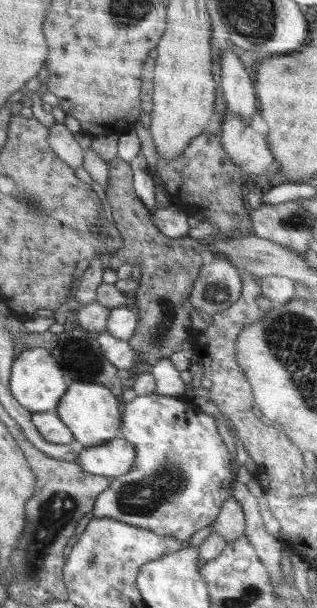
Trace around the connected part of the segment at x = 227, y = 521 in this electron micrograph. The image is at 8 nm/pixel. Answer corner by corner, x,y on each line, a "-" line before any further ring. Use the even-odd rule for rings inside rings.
231,497
223,503
215,522
212,524
212,532
222,534
227,543
244,536
244,512
238,500

